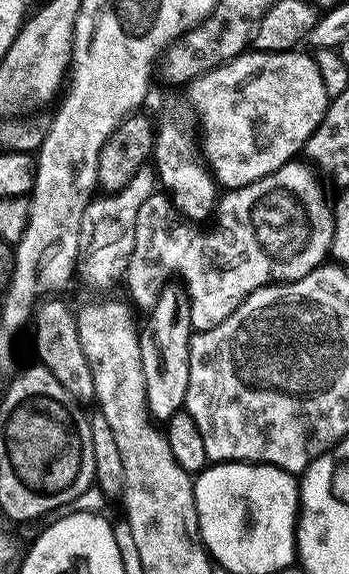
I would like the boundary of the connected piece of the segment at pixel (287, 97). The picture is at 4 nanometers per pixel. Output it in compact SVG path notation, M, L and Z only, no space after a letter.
M246 51L241 53L235 59L223 63L211 71L207 71L203 75L199 75L196 79L188 83L187 91L189 91L189 94L187 94L187 97L190 104L197 111L199 129L203 134L203 156L218 186L224 187L226 190L238 189L244 185L255 183L267 175L271 175L279 167L283 167L289 161L294 160L294 158L304 150L309 136L311 136L311 134L313 134L313 132L319 127L319 123L325 117L325 112L329 110L331 99L327 95L327 87L323 87L323 78L319 76L319 67L317 66L316 56L310 55L308 52L305 52L306 54L299 52L300 51L263 53L260 51Z

